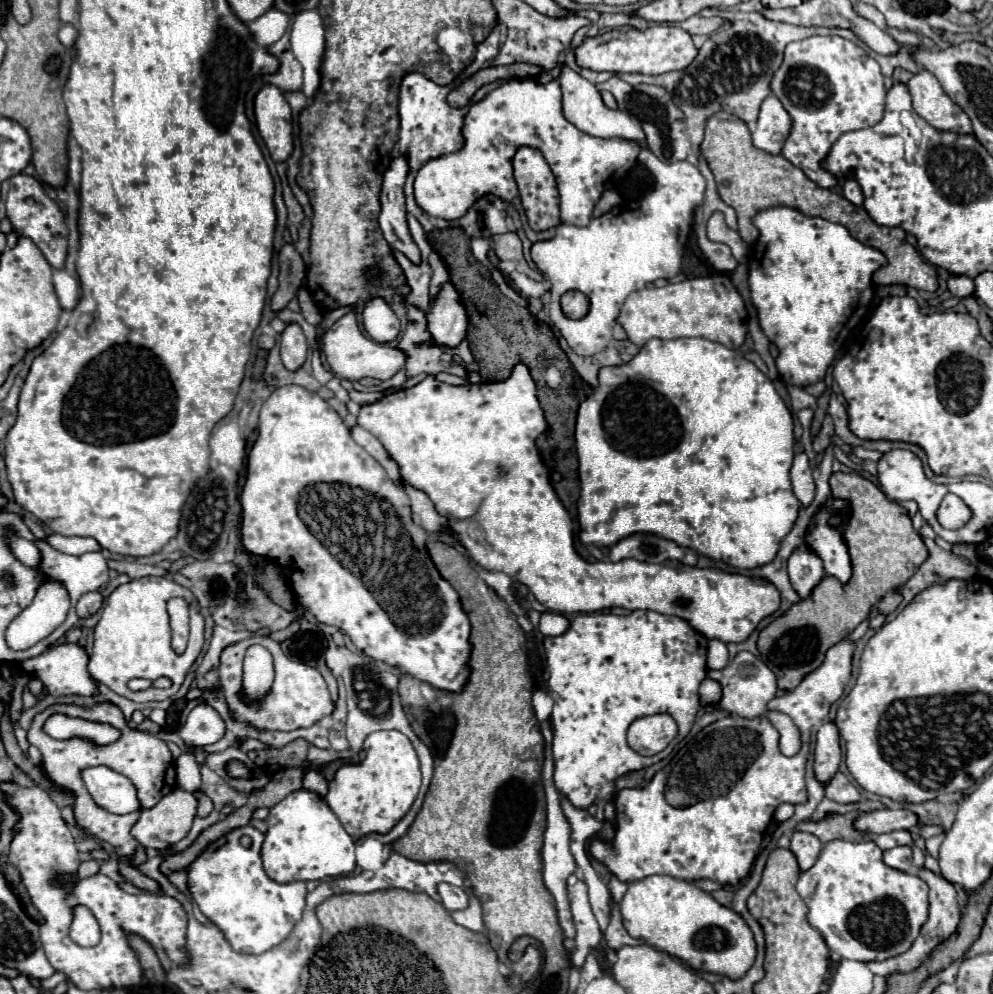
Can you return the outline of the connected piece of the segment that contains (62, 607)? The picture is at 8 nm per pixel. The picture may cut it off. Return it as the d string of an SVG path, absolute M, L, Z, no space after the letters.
M42 580L32 604L11 622L11 648L26 650L50 636L70 610L68 590L58 580Z

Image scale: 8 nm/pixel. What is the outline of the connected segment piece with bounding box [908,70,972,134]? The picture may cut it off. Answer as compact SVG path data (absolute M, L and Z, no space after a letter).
M920 70L908 82L908 90L912 96L914 112L924 118L932 128L940 132L956 132L956 134L972 134L970 118L964 110L954 104L946 92L942 90L936 76L926 70Z

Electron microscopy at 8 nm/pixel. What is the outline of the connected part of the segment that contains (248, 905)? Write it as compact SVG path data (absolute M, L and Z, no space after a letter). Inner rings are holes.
M236 828L212 842L188 866L190 892L200 912L224 932L226 940L236 952L244 954L262 954L286 940L304 912L308 892L306 882L278 884L268 878L260 858L262 842L264 834L256 828ZM244 834L252 838L250 848L244 848L240 844L240 836Z

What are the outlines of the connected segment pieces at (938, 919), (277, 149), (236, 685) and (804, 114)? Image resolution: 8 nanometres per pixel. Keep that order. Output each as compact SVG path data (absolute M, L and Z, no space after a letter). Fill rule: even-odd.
M924 866L916 870L916 876L920 876L928 886L930 886L930 916L926 920L926 924L922 926L920 930L920 936L916 938L916 942L912 944L912 948L900 956L892 956L892 960L882 960L882 962L868 962L868 970L872 974L880 974L880 976L890 976L894 972L912 972L914 968L918 968L924 958L942 942L946 940L952 932L956 932L956 926L960 922L960 906L958 906L958 900L956 900L956 888L944 880L944 876L940 874L934 874L930 870L926 870Z
M264 86L254 102L258 132L274 162L284 162L294 150L292 112L276 86Z
M254 636L254 638L248 638L244 642L228 646L222 652L218 674L220 674L220 684L222 684L222 690L224 690L224 698L230 706L230 710L234 712L234 716L240 718L240 720L252 722L256 728L268 728L268 730L308 728L308 726L316 724L318 720L322 720L324 716L334 712L334 702L330 698L330 692L328 692L326 682L320 676L320 672L316 672L316 668L312 668L308 664L294 662L294 660L286 658L280 650L280 644L270 640L268 636ZM252 644L262 644L274 656L276 678L274 678L274 684L272 684L270 692L264 696L264 700L244 700L244 694L242 694L240 662L244 660L246 648L252 646Z
M810 36L810 38L798 40L798 42L790 42L786 46L784 62L772 78L772 92L784 104L788 114L792 116L792 132L784 144L782 154L784 154L784 158L788 158L792 164L796 164L810 180L814 180L822 188L834 188L838 184L838 178L832 172L828 172L826 168L822 168L822 160L830 152L832 144L846 132L868 128L868 126L874 126L882 120L884 104L886 104L884 77L892 77L884 74L884 68L881 68L882 72L880 72L878 60L882 56L874 56L874 60L856 42L844 40L840 36Z

